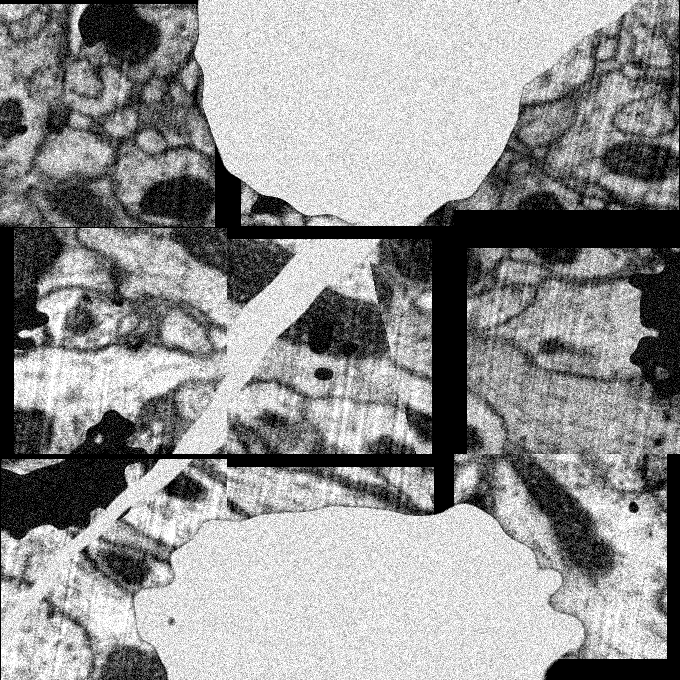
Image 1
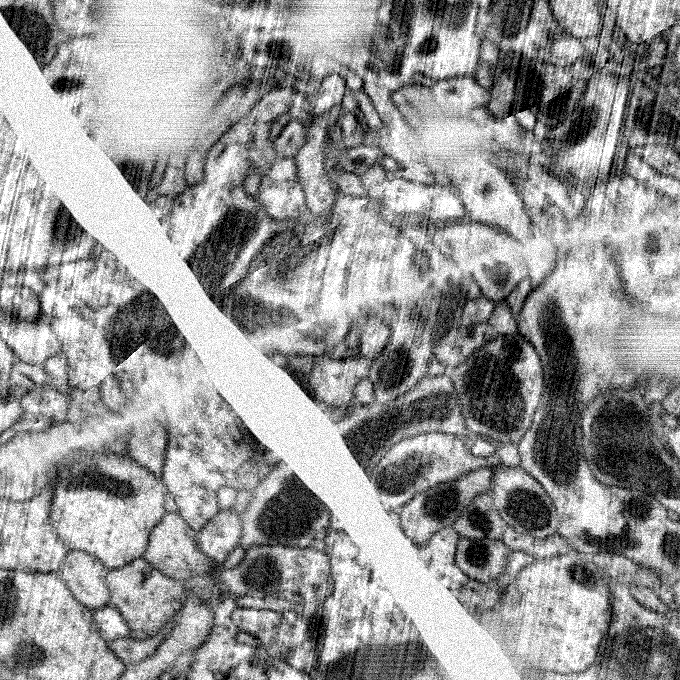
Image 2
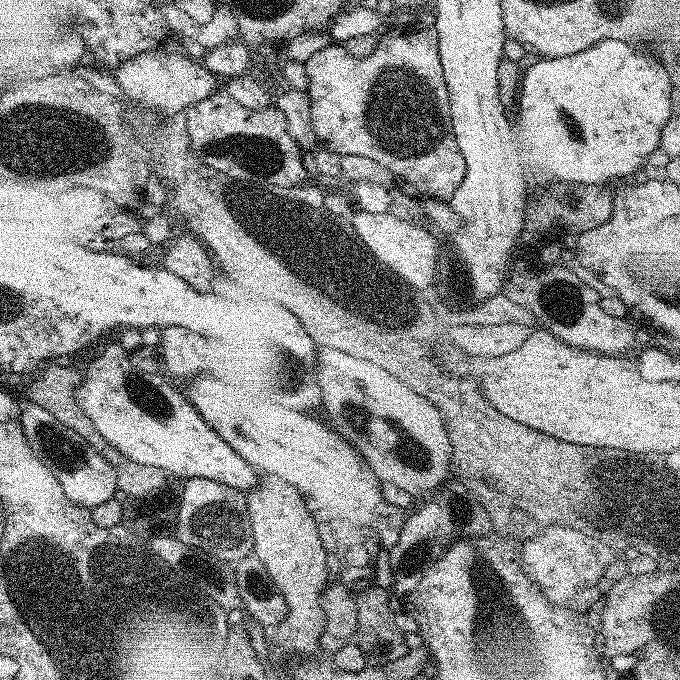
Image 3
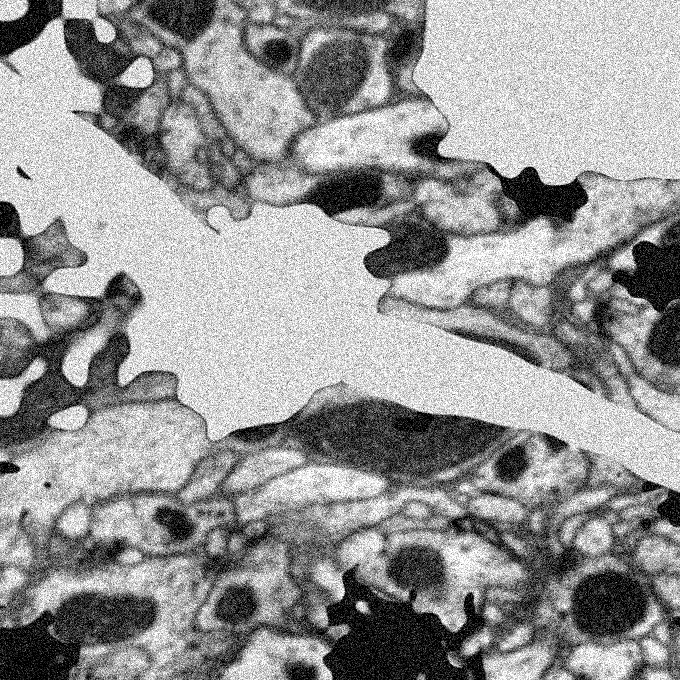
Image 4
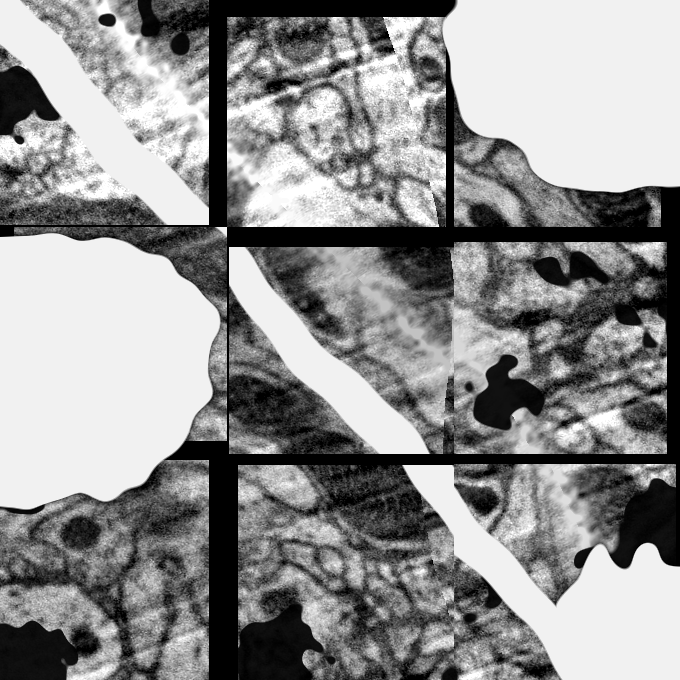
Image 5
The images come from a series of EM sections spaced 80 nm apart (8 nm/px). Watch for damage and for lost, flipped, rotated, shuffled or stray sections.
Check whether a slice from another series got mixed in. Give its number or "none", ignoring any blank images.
2

